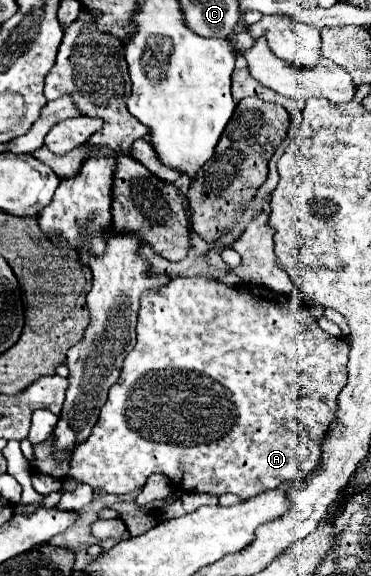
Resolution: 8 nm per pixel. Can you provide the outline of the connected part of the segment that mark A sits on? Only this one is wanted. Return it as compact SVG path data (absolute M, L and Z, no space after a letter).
M174 278L170 286L162 290L152 290L142 294L142 306L136 326L136 346L124 358L118 382L110 388L108 402L100 410L100 418L86 442L82 442L70 460L68 476L90 484L102 494L128 494L146 484L150 474L166 474L176 490L196 492L196 494L236 494L240 498L252 498L262 490L272 490L286 480L304 480L312 470L320 466L322 442L330 426L336 420L338 394L346 386L346 362L350 346L342 338L334 338L324 332L316 318L308 312L308 306L298 304L286 294L270 294L272 290L240 284L240 286L220 286L212 278Z

